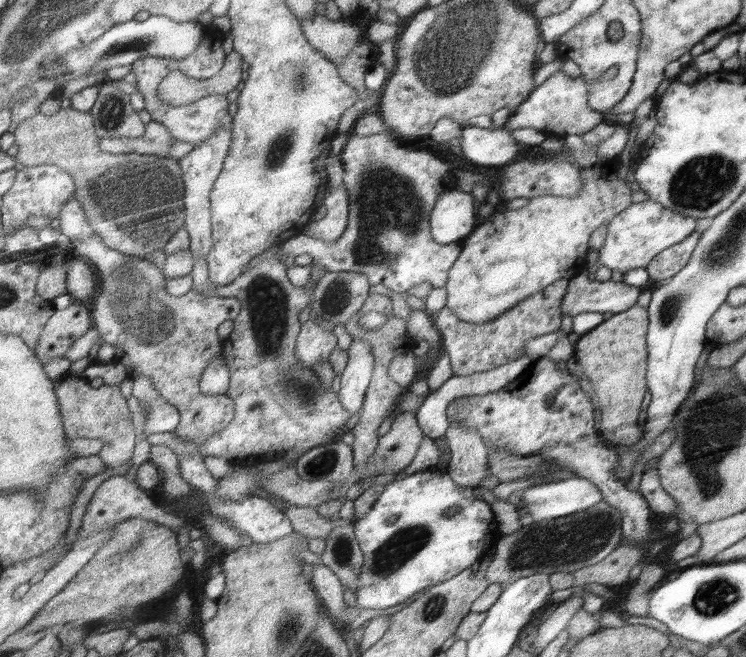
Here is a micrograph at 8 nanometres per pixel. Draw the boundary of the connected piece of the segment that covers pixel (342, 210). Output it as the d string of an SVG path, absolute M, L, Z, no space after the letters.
M347 184L335 190L329 190L329 196L325 198L325 208L327 208L327 216L323 220L317 222L309 222L307 226L307 236L315 236L317 240L325 240L325 242L335 242L339 240L345 230L349 228L349 220L351 220L351 194Z

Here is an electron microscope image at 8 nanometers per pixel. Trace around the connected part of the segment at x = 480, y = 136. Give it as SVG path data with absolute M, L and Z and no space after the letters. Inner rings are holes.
M465 126L461 134L461 152L469 162L505 168L517 154L517 142L509 136L509 130Z

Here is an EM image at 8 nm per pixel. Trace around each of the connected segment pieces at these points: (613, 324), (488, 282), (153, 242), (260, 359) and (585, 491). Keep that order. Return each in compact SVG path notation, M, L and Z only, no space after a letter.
M631 306L627 312L615 314L591 332L573 340L573 360L581 368L581 376L589 382L597 402L597 426L601 436L615 446L635 446L645 438L637 416L647 390L647 308Z
M563 136L563 150L575 160L579 168L579 178L581 178L581 190L575 196L553 196L553 194L543 194L529 198L529 202L519 208L519 210L497 210L487 222L483 222L467 240L463 240L463 252L457 264L451 270L449 278L449 310L463 320L463 322L473 322L475 326L493 322L497 316L503 312L511 310L515 304L521 300L541 292L549 284L561 278L575 278L581 272L587 272L587 262L585 256L591 250L589 248L589 238L599 226L607 226L613 216L629 208L631 202L631 190L625 184L625 180L617 178L619 170L619 158L607 158L599 154L599 144L589 146L583 142L581 136Z
M75 108L61 110L57 116L47 116L45 112L41 112L39 116L33 116L31 120L25 120L23 124L19 124L19 128L15 130L15 136L19 146L17 160L23 166L35 168L43 164L55 164L75 178L77 182L75 196L85 206L89 224L93 224L97 234L103 236L103 240L111 248L125 254L151 258L151 252L159 248L165 250L167 244L173 240L173 236L187 226L187 212L185 212L187 182L183 178L181 162L175 158L163 158L155 154L149 156L149 154L131 154L131 152L123 152L123 154L101 152L99 148L101 136L97 134L97 118L93 112L79 112Z
M263 252L263 262L255 268L249 268L237 282L229 286L219 286L207 280L209 288L207 296L219 296L219 298L231 298L237 296L243 304L243 314L235 320L235 332L229 336L225 344L225 360L231 370L231 390L229 396L237 400L237 418L219 434L211 434L203 444L195 444L189 440L181 440L175 432L163 432L163 434L147 434L147 440L151 446L167 446L171 448L179 458L181 456L201 456L201 458L227 458L229 462L237 462L241 466L261 466L271 464L277 460L283 460L289 450L313 450L331 442L337 442L343 432L337 432L341 426L345 426L351 418L349 410L341 402L341 396L335 394L331 388L325 386L321 380L321 374L317 374L313 368L307 368L297 356L303 324L299 320L299 314L313 304L313 292L317 284L329 274L327 268L313 266L313 278L307 288L295 286L291 278L285 276L283 280L283 264L277 262L277 256L269 256Z
M573 476L561 482L547 482L521 492L519 516L529 514L533 524L543 520L557 520L601 502L603 496L589 480Z

